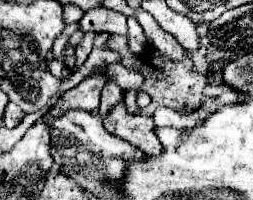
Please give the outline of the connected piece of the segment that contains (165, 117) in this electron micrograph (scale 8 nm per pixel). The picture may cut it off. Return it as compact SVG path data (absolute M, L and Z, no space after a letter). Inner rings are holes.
M209 98L205 102L205 108L201 108L199 112L191 112L191 114L179 114L171 108L157 108L153 112L153 120L155 126L173 126L173 128L191 128L191 124L195 126L197 122L203 122L209 114L213 114L217 110L217 106L213 104L213 100Z

